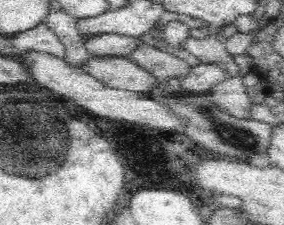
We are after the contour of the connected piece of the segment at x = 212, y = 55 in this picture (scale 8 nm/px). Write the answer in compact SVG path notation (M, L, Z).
M189 36L177 49L187 51L190 55L198 58L202 63L221 63L232 75L241 74L238 64L228 54L223 39L206 37L205 39L194 39Z

